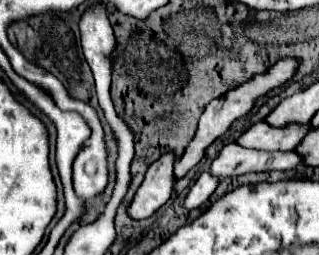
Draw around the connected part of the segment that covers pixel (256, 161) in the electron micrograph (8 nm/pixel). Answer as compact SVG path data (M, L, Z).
M236 142L226 144L218 158L212 162L210 172L226 178L226 176L240 176L246 172L272 172L272 170L288 170L302 164L302 156L296 150L290 152L268 152L268 150L252 150L238 146Z

